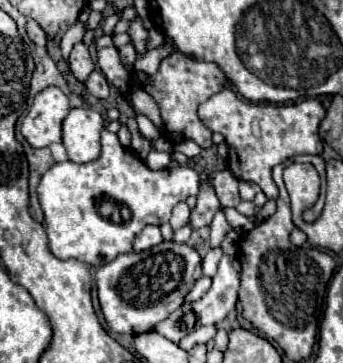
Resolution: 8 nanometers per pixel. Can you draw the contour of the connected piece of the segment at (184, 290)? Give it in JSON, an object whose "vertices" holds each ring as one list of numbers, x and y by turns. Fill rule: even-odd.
{"vertices":[[163,241,151,251,125,253,105,263,97,269,95,281,99,289,99,303,103,317,111,331,115,333,147,333,169,313,179,309,201,277,201,257,199,253,175,241]]}

